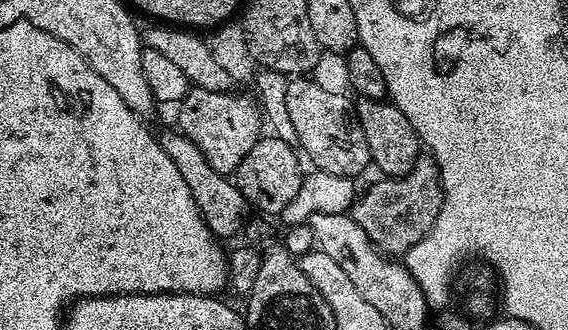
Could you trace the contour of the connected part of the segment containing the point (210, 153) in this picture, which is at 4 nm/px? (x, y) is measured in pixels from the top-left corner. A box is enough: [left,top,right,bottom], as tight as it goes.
[176,86,263,177]

